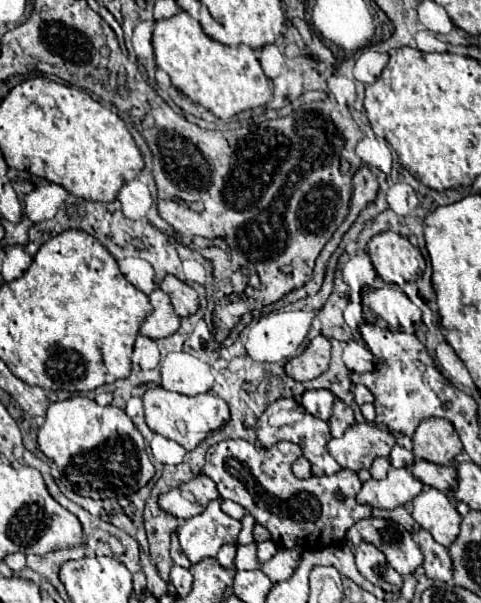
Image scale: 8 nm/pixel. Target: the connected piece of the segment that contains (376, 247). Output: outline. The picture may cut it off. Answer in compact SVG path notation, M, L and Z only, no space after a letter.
M381 232L373 236L367 248L377 274L385 282L399 284L399 276L407 282L415 282L425 270L425 260L419 248L397 232Z

